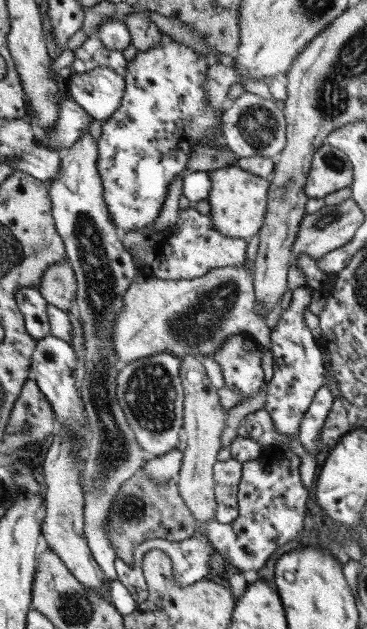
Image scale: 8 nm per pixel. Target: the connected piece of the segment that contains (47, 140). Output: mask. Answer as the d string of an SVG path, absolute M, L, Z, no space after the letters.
M63 99L58 105L58 117L50 130L38 131L36 139L48 149L63 153L75 146L87 130L92 118L73 99Z

